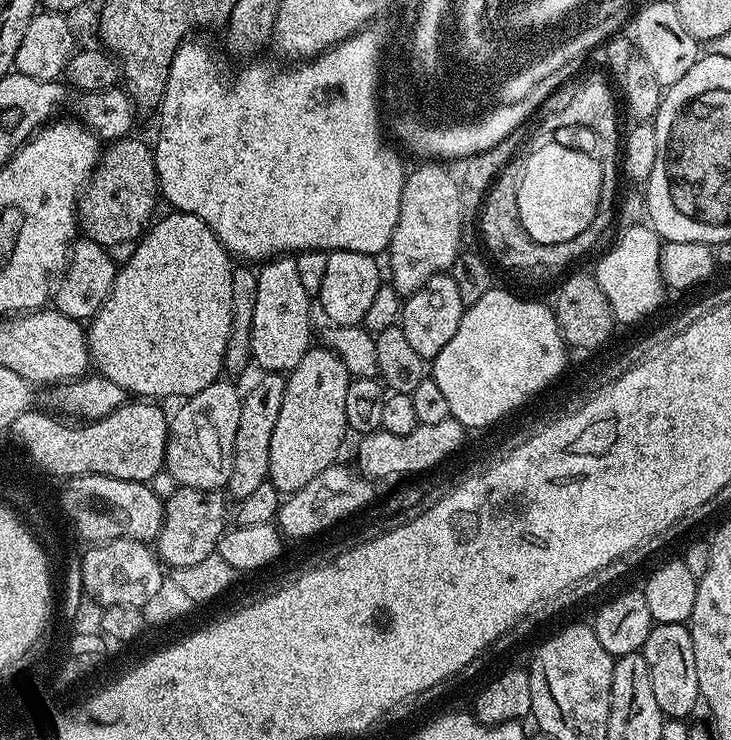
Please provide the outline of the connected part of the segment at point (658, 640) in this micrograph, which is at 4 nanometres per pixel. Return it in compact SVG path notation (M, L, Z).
M653 623L650 634L646 638L644 647L642 649L644 657L646 658L646 666L650 666L650 682L654 686L654 699L658 701L658 706L664 711L665 717L673 720L684 720L696 708L696 703L701 703L702 697L700 694L700 687L698 686L698 666L694 666L694 638L692 637L692 629L688 624L658 624Z

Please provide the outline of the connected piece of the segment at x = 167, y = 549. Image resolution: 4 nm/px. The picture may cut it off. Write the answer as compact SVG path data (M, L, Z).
M183 486L175 490L177 492L172 497L164 500L164 524L155 538L154 551L168 568L185 570L198 566L216 552L216 543L226 531L226 523L220 517L224 512L224 504L220 500L212 500L216 498L210 498L206 490Z

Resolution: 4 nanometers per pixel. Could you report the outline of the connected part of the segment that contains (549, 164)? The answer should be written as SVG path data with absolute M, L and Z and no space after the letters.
M544 144L523 161L518 214L526 234L544 244L566 242L590 226L600 211L602 165L595 155L568 144Z

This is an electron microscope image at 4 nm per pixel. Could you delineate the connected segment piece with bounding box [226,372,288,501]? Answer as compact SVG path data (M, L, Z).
M264 372L261 380L242 396L242 418L238 420L238 434L234 442L234 466L228 479L227 491L236 495L237 501L245 500L258 486L268 480L270 466L270 438L282 411L282 398L286 394L287 379L278 372Z

